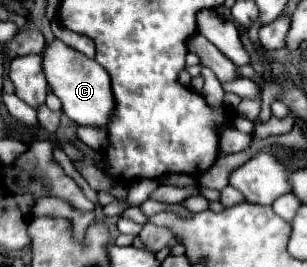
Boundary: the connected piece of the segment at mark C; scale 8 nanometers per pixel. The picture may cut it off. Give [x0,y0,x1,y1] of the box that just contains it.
[42,38,114,126]

